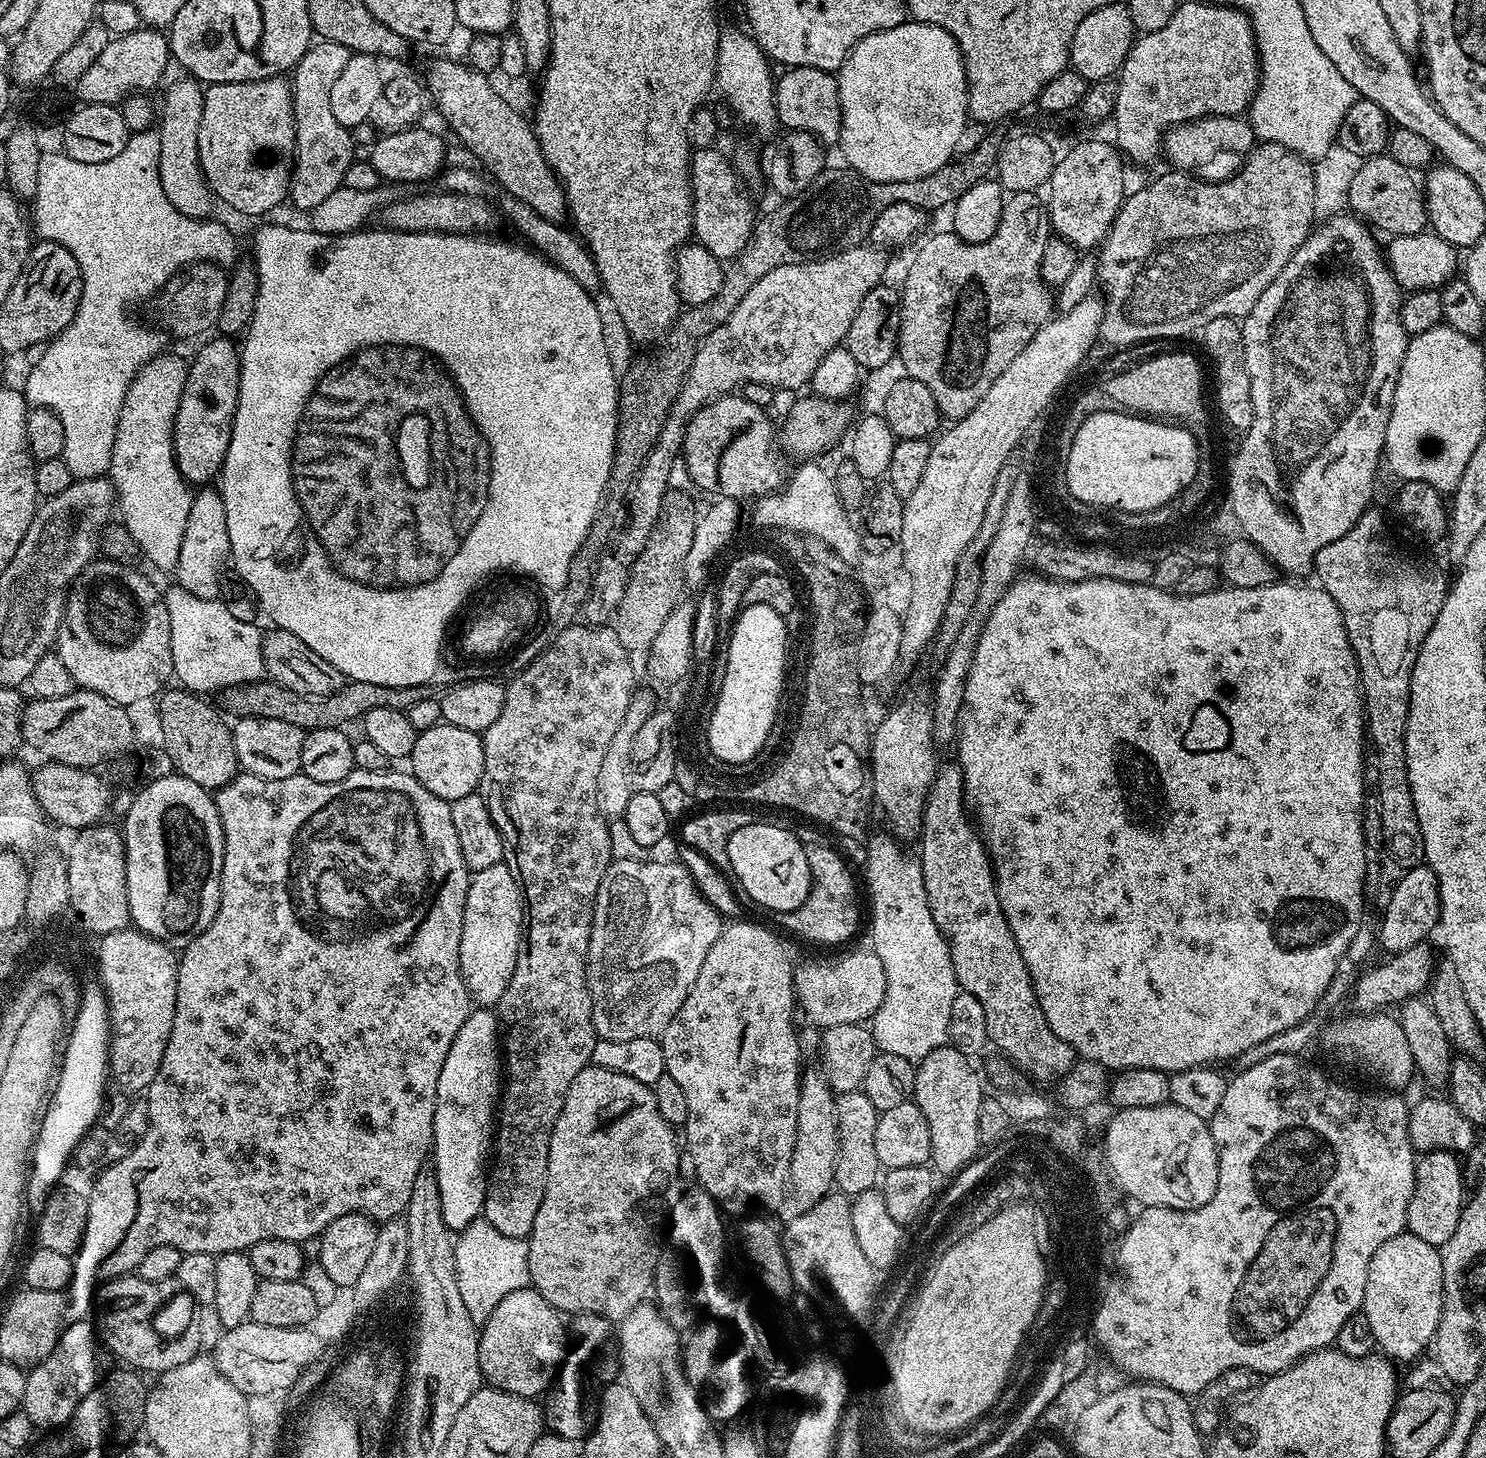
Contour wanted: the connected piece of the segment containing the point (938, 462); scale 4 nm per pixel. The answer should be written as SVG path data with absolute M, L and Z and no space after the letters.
M1095 295L1087 296L1082 302L1078 302L1078 306L1074 306L1074 310L1069 312L1060 312L1052 319L1047 320L1043 326L1036 331L1034 338L1030 338L1030 342L1026 342L1026 346L1022 346L1022 354L1018 354L1018 358L1014 358L1014 362L1010 362L1010 366L1006 366L1006 370L1002 370L1002 374L998 374L998 378L994 378L994 386L990 386L990 390L986 390L986 395L983 396L982 402L978 402L978 406L974 406L974 410L970 410L970 414L966 414L966 418L949 423L931 441L932 449L930 450L930 459L926 465L926 470L922 474L921 481L914 489L914 494L910 494L904 502L904 513L902 514L902 538L898 545L901 557L905 562L906 574L909 576L910 594L908 609L902 615L902 646L900 647L900 661L901 665L912 664L924 651L933 647L936 639L936 634L940 630L940 623L944 617L946 610L946 602L950 602L950 590L954 586L954 570L958 570L959 559L966 551L966 546L969 545L970 540L974 534L978 532L978 528L982 523L982 516L986 511L986 504L990 500L991 491L994 490L995 479L998 478L998 472L1002 470L1004 464L1011 457L1011 452L1018 448L1019 440L1023 438L1028 432L1028 427L1039 418L1044 412L1044 407L1051 402L1056 396L1056 391L1067 382L1072 376L1072 371L1083 362L1088 356L1088 351L1095 346L1096 342L1101 339L1100 327L1102 326L1104 314L1103 299L1097 298Z

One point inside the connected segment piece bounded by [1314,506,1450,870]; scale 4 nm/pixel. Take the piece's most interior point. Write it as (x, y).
(1388, 601)

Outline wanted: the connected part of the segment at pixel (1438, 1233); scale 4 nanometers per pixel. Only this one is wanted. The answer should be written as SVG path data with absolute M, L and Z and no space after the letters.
M1425 1152L1417 1159L1414 1194L1410 1198L1406 1228L1422 1238L1422 1242L1437 1246L1450 1242L1450 1234L1454 1234L1458 1226L1466 1199L1461 1165L1454 1152Z

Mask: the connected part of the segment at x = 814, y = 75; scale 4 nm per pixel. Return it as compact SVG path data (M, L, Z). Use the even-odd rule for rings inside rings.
M798 66L781 71L775 81L776 90L776 120L784 123L785 129L793 132L805 132L814 139L819 140L825 146L836 146L840 142L840 131L842 130L842 110L838 102L838 82L833 73L826 70L818 70L814 66Z

